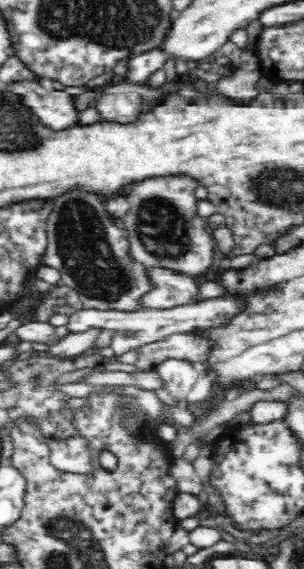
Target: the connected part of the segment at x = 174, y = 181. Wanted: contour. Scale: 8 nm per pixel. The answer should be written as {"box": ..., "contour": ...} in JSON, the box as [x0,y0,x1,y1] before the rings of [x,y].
{"box":[122,173,214,279],"contour":[[[169,173],[142,180],[132,186],[128,194],[130,210],[122,218],[128,234],[131,255],[147,269],[158,267],[186,273],[197,279],[210,271],[214,258],[213,234],[206,232],[207,219],[198,216],[198,199],[194,190],[199,180],[190,178],[186,173]]]}

